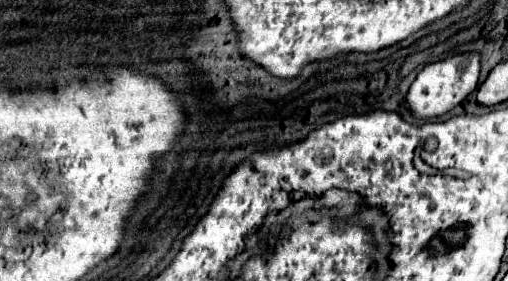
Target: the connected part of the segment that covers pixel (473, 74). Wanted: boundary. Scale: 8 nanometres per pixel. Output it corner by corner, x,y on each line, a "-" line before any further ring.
467,53
467,55
457,55
449,57
445,61
427,65
417,79
413,81
409,93
407,93
407,107
409,111
423,121
433,121
445,113
449,113
453,107
461,105
467,95
471,95
477,89
477,79
479,79
479,67
481,67
481,57
477,53

